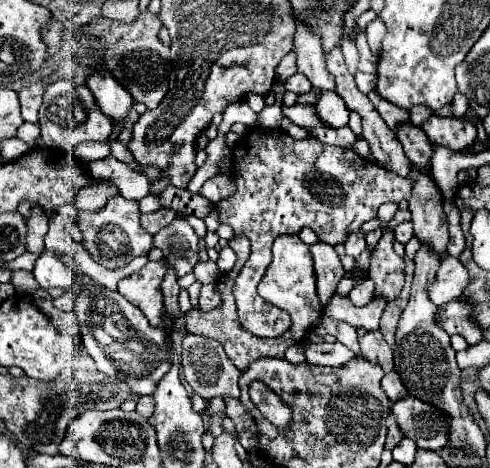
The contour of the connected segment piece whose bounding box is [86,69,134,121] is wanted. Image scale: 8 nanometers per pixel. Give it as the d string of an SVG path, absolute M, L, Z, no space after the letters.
M98 69L96 73L92 73L86 81L88 89L94 93L100 109L110 115L114 121L126 119L128 109L132 105L132 95L108 73Z

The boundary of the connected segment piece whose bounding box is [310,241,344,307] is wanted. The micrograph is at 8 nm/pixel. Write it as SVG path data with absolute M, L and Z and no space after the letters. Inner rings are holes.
M318 241L316 245L310 247L310 251L314 257L314 269L316 269L316 277L318 277L318 299L320 299L322 307L326 307L330 297L336 293L338 281L344 277L344 269L342 269L340 257L332 245Z

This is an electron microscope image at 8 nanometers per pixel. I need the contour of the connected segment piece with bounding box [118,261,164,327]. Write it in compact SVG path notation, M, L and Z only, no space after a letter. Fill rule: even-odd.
M148 261L148 265L130 277L122 279L118 283L118 291L122 297L126 297L130 303L134 303L148 319L150 325L162 323L162 291L160 283L164 279L164 265L156 261Z

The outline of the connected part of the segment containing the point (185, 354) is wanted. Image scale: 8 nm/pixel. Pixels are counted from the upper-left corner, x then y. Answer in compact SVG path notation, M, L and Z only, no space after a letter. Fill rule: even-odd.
M190 333L184 335L180 357L182 357L184 379L194 389L194 393L202 395L204 399L212 399L216 395L230 395L230 397L236 397L236 399L240 397L240 387L238 387L240 371L234 367L234 363L226 357L224 349L214 339L190 335Z

